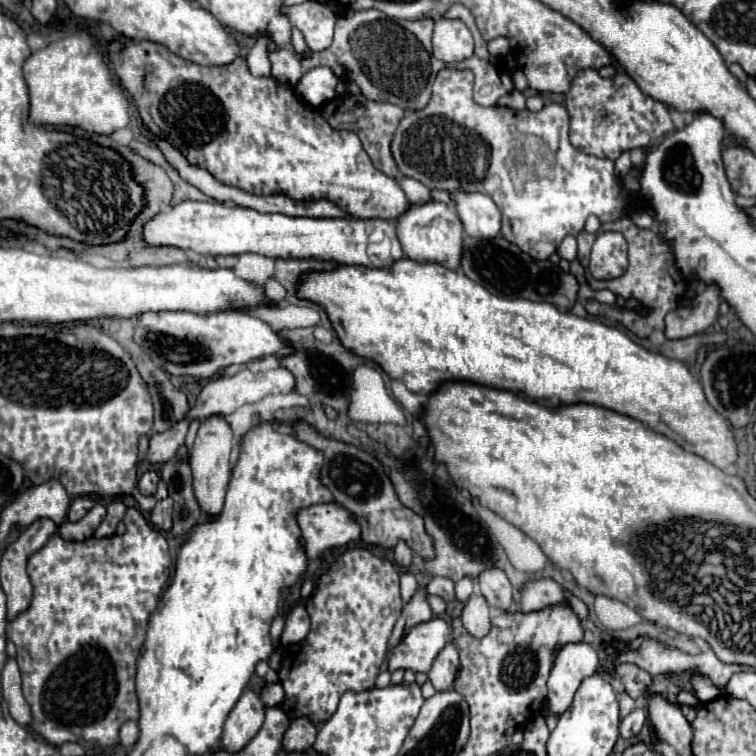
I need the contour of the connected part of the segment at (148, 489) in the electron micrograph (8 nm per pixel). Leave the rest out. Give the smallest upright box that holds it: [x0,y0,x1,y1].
[138,471,160,495]

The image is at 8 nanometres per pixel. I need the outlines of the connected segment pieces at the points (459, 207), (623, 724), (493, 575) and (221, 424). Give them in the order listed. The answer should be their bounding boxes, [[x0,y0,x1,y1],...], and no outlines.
[[450,191,500,239],[620,707,646,739],[478,567,512,611],[190,415,232,517]]

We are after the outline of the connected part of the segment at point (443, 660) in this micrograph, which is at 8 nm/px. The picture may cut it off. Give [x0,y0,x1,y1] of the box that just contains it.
[428,645,460,691]

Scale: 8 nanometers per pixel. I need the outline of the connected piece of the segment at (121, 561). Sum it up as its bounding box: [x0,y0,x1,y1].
[6,507,172,747]

